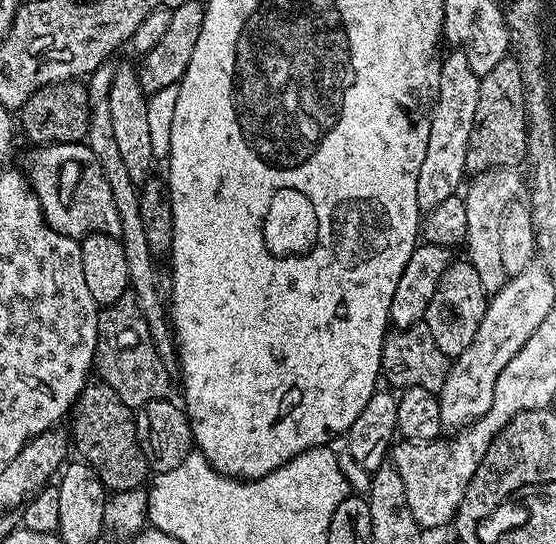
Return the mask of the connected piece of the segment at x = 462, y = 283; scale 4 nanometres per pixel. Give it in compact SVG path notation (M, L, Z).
M465 258L455 259L440 274L440 282L436 286L436 294L432 294L432 302L428 302L428 310L424 321L432 332L432 339L446 358L453 358L464 354L476 338L476 330L480 330L480 322L486 313L488 294L484 286L480 286L480 274Z

